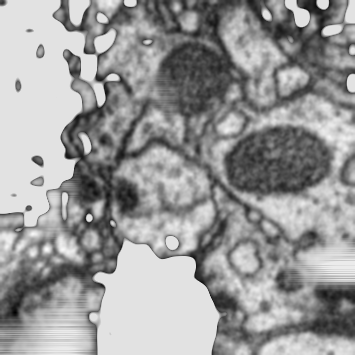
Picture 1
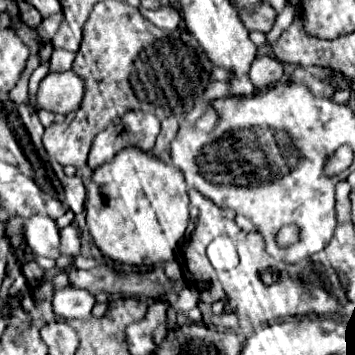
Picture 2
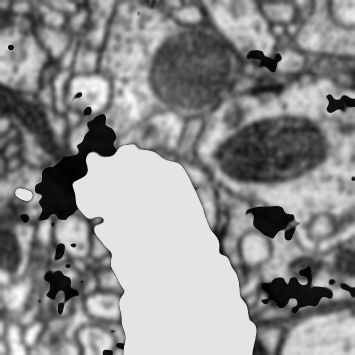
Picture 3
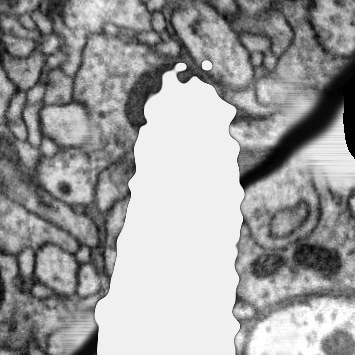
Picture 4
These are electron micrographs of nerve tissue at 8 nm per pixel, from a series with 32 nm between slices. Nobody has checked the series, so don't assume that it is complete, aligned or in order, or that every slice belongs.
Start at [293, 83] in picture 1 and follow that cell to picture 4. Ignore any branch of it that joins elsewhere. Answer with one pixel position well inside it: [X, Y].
[270, 91]

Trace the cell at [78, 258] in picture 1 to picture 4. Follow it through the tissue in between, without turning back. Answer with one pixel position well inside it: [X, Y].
[55, 267]

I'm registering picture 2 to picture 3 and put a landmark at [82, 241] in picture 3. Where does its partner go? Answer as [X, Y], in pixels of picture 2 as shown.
[51, 239]

